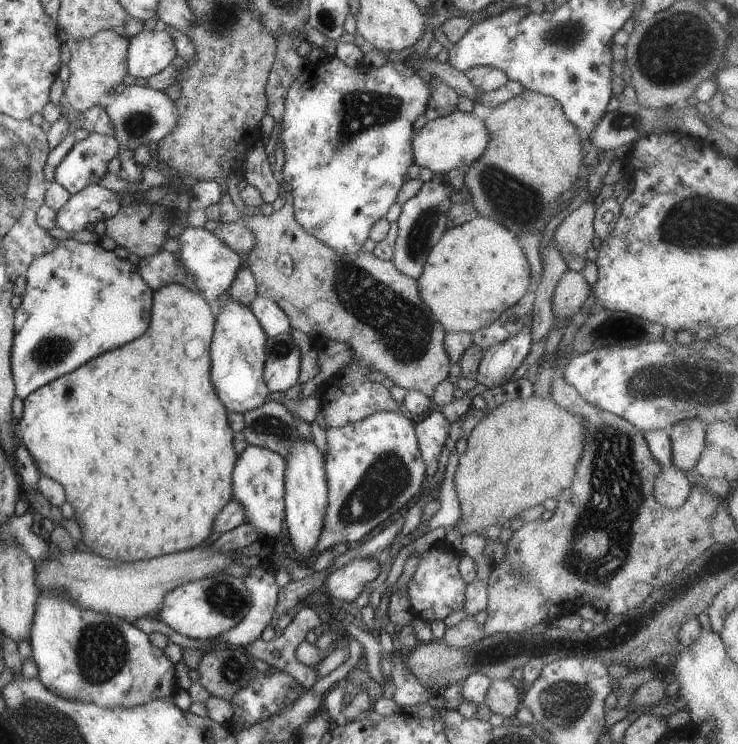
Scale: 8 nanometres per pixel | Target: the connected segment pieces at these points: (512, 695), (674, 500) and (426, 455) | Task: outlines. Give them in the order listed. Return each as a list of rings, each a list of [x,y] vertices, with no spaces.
[[[491,679],[481,704],[486,706],[491,714],[501,715],[509,722],[519,710],[520,698],[521,695],[509,679]]]
[[[671,465],[669,468],[661,469],[659,476],[655,478],[652,496],[663,508],[680,509],[691,488],[683,472]]]
[[[440,409],[433,410],[421,422],[414,424],[416,442],[419,446],[427,479],[431,478],[436,471],[438,457],[449,430],[450,424]]]

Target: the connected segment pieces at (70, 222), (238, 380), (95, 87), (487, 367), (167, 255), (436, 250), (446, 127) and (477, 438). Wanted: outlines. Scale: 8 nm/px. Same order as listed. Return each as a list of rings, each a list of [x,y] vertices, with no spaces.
[[[98,184],[85,186],[55,211],[55,228],[67,234],[91,228],[100,220],[110,218],[118,209],[117,193],[102,188]]]
[[[230,295],[219,302],[209,346],[210,378],[226,411],[243,414],[266,402],[265,397],[270,394],[262,378],[266,341],[265,332],[249,306],[239,304]]]
[[[105,28],[95,32],[90,38],[79,38],[69,45],[69,79],[66,80],[63,101],[73,112],[82,113],[91,106],[102,104],[105,95],[111,93],[127,77],[125,58],[128,38]]]
[[[523,326],[513,336],[484,351],[474,380],[487,389],[508,383],[507,380],[523,362],[530,348],[531,326]]]
[[[161,250],[151,256],[143,256],[137,268],[141,279],[151,291],[171,282],[179,282],[180,286],[193,289],[191,276],[183,268],[179,268],[177,254]]]
[[[475,216],[458,226],[446,229],[437,243],[430,248],[425,265],[416,280],[419,296],[431,310],[444,332],[465,332],[471,335],[479,328],[492,324],[503,312],[512,310],[530,282],[529,264],[517,244],[516,235],[505,226],[485,216]]]
[[[451,112],[427,121],[417,133],[411,132],[411,148],[413,164],[429,169],[433,174],[444,175],[451,169],[469,167],[487,146],[487,131],[483,120],[472,113]]]
[[[529,396],[504,401],[493,408],[488,414],[471,428],[467,436],[467,448],[459,458],[459,464],[453,474],[453,486],[457,492],[457,500],[461,506],[461,520],[454,529],[459,534],[481,535],[487,525],[504,527],[513,516],[523,509],[541,505],[547,499],[556,497],[571,485],[574,470],[579,464],[579,458],[585,444],[583,418],[567,412],[549,398]]]

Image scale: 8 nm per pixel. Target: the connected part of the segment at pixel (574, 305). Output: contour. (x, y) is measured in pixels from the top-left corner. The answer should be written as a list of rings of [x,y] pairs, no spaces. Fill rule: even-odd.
[[[567,269],[559,278],[552,294],[550,308],[554,322],[574,316],[582,308],[584,299],[589,294],[589,286],[580,272]]]

